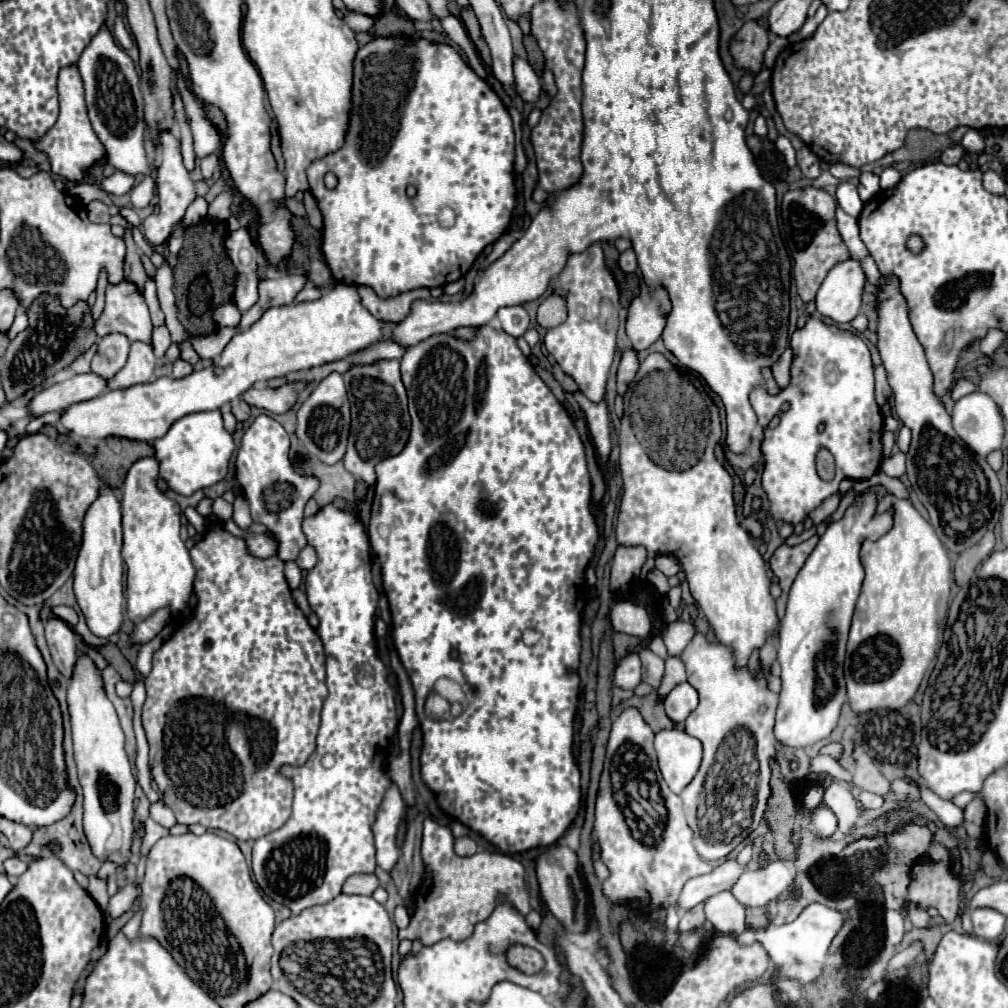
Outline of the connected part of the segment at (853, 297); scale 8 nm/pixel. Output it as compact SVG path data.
M856 260L836 264L816 294L816 310L834 324L852 322L860 312L864 272Z

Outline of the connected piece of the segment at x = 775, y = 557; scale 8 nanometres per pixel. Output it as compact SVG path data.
M812 536L810 540L806 540L806 542L798 544L798 546L782 544L782 546L778 546L778 550L770 558L770 568L780 578L780 588L782 588L782 596L778 598L778 616L780 618L784 616L784 606L786 606L788 590L790 590L798 570L802 568L802 564L806 562L810 552L814 550L816 542L818 542L818 536Z

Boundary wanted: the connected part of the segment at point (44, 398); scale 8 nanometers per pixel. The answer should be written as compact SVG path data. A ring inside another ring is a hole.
M94 372L78 374L60 384L40 390L26 406L28 406L30 416L36 418L36 416L44 416L46 412L64 410L72 404L92 400L92 398L100 396L104 390L106 390L106 382L100 376L96 376Z

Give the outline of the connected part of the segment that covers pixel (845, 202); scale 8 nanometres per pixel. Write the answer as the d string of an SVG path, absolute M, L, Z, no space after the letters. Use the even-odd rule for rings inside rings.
M842 182L836 190L836 200L838 200L838 206L848 212L850 216L858 218L860 212L862 212L862 200L858 196L858 190L856 190L856 184L852 182Z

